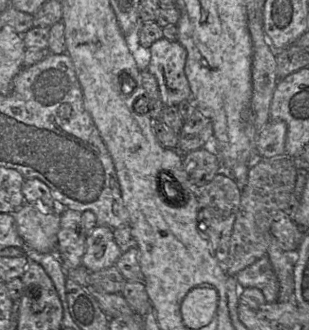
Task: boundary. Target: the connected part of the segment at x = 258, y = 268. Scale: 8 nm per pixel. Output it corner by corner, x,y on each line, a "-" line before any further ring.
266,255
239,271
234,277
240,288
255,287
261,290
267,303
278,300
279,282

